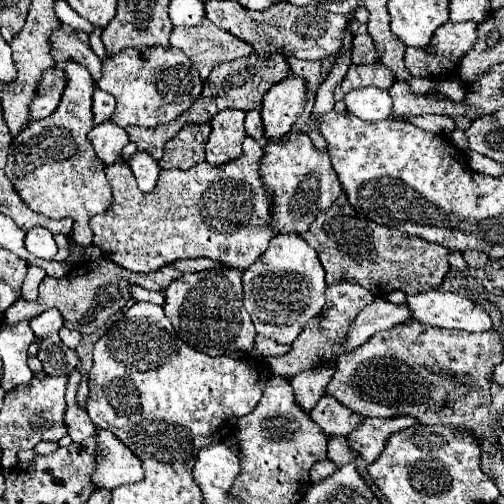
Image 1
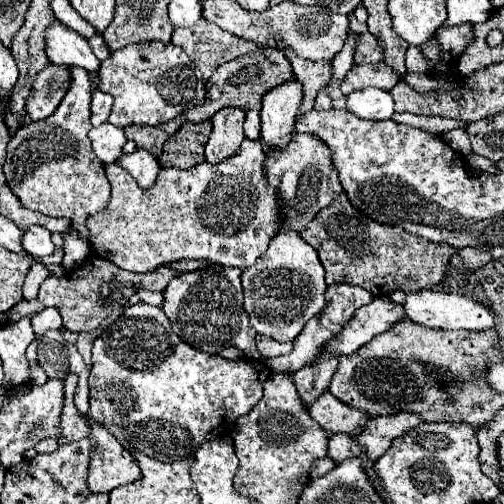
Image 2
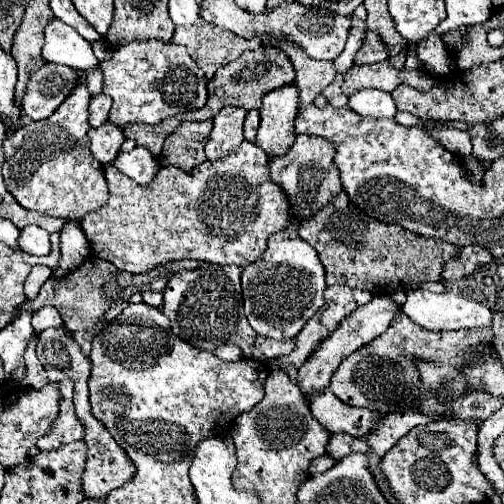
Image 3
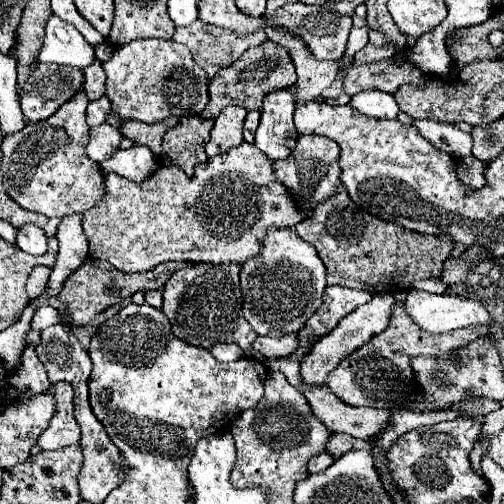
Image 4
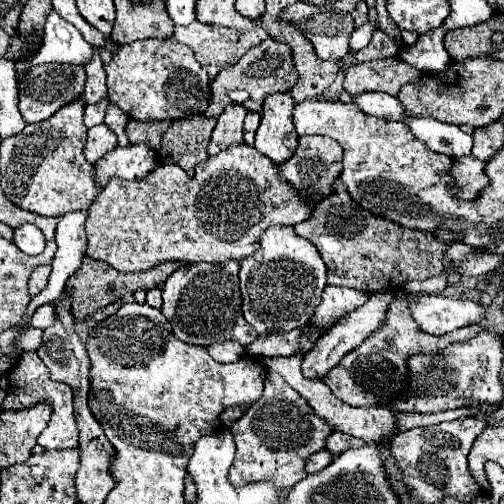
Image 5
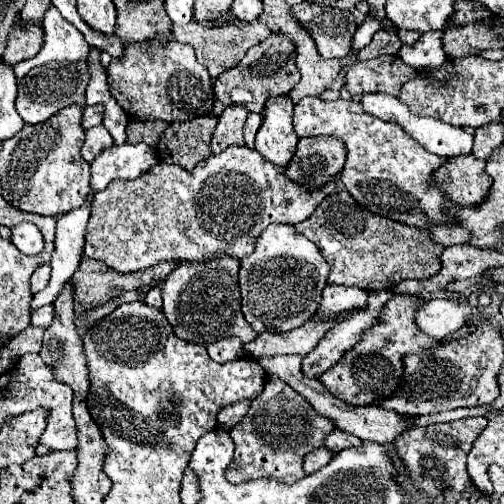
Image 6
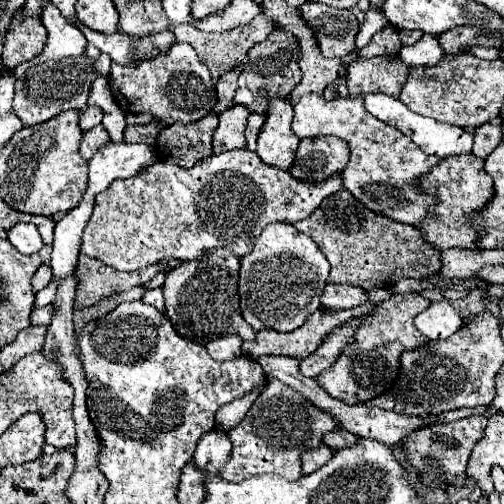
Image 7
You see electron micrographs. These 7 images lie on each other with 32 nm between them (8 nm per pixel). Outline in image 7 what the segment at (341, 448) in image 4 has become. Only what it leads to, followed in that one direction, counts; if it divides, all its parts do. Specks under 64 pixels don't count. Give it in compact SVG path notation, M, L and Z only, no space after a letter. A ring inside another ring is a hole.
M336 428L324 436L324 444L328 444L332 450L338 450L338 448L346 448L346 446L356 444L356 436L348 430Z

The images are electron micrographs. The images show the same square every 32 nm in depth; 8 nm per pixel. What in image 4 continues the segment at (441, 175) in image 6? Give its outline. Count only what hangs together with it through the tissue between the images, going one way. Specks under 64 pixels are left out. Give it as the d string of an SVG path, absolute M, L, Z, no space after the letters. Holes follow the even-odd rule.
M466 156L466 158L458 160L458 164L456 164L456 176L460 176L460 182L466 184L470 192L474 192L474 190L482 188L482 184L486 182L484 168L486 168L484 162L480 162L474 156Z

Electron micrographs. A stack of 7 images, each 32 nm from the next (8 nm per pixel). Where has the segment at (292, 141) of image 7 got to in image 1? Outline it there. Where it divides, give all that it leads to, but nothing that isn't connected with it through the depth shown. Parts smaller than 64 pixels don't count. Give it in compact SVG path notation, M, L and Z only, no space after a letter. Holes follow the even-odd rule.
M290 74L282 82L274 84L262 100L264 138L282 142L286 134L290 134L298 116L304 112L306 98L306 82L296 74Z

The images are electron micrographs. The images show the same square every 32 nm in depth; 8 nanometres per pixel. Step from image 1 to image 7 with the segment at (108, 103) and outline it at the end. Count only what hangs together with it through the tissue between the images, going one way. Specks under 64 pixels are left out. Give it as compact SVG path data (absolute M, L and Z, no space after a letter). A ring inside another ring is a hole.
M88 106L82 114L80 114L80 130L86 132L94 126L98 126L102 122L102 110L98 106Z

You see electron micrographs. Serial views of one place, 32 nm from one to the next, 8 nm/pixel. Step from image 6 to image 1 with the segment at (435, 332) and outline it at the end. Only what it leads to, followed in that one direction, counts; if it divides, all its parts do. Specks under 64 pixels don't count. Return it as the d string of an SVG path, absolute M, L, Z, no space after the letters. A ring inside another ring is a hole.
M428 290L412 294L406 300L410 318L428 326L458 328L466 332L492 330L490 314L472 300L442 290Z

